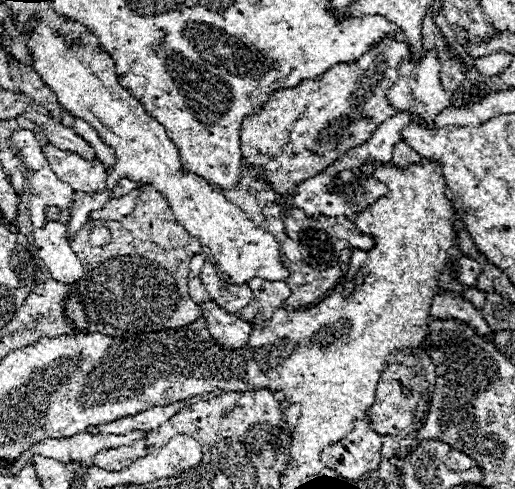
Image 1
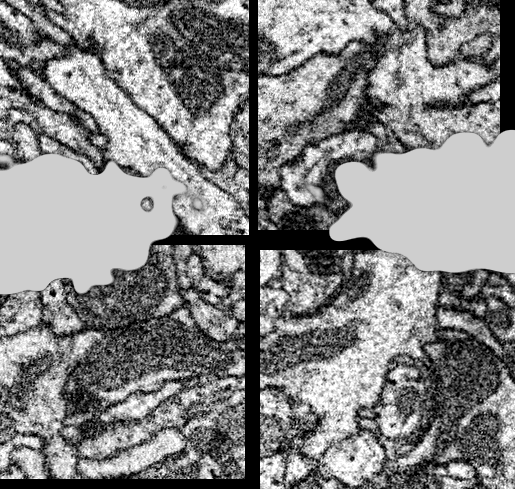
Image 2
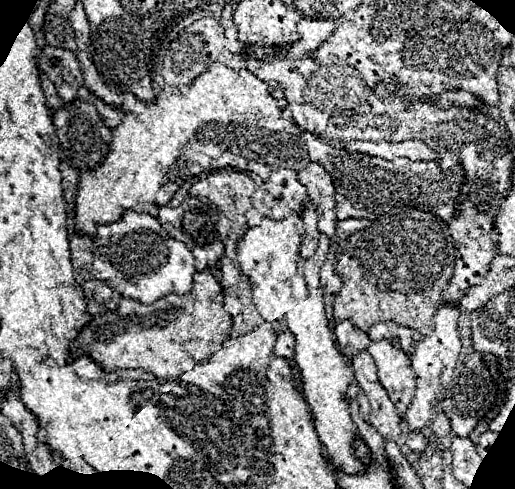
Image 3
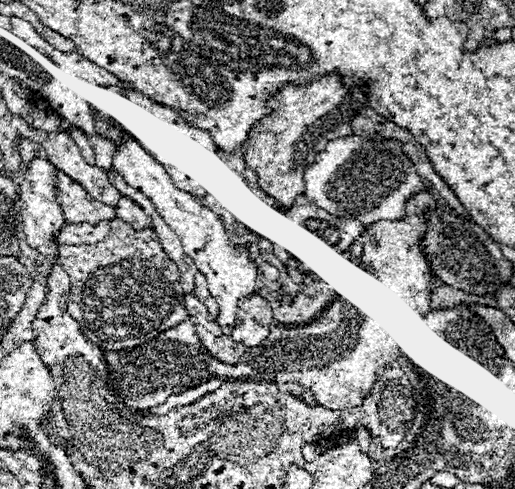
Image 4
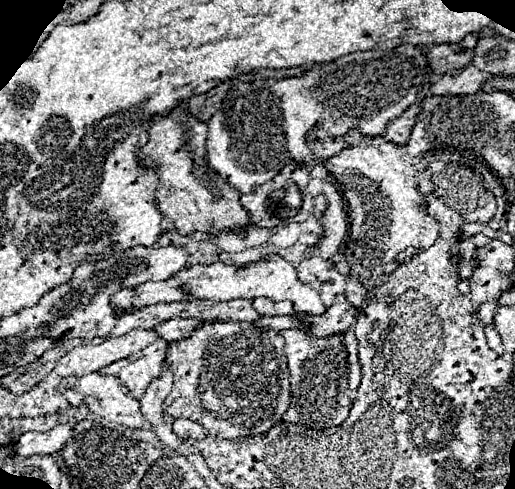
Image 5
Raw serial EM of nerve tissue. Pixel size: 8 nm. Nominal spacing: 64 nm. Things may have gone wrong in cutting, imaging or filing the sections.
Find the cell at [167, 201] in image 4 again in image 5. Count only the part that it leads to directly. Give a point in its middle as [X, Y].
[273, 278]

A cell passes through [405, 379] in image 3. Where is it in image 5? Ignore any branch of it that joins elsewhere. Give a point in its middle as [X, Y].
[135, 373]

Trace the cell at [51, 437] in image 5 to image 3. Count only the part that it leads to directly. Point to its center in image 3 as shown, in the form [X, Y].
[465, 464]

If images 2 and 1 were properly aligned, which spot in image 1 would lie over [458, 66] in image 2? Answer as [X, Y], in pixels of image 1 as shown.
[473, 81]

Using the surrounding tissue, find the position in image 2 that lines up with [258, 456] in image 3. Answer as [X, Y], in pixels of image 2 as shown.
[156, 36]

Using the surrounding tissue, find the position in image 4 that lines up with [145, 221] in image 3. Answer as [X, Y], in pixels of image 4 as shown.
[372, 212]

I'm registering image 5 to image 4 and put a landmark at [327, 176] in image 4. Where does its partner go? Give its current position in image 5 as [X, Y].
[235, 162]

